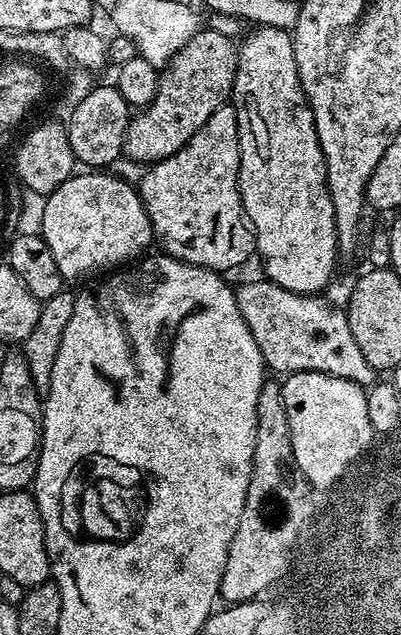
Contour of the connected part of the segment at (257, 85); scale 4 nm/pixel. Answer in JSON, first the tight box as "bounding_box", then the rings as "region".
{"bounding_box":[230,26,336,295],"region":[[[257,26],[253,35],[239,40],[236,76],[230,96],[236,108],[240,138],[240,200],[252,234],[256,236],[255,254],[264,262],[268,282],[299,295],[323,292],[334,278],[336,267],[336,214],[328,192],[328,174],[322,145],[314,125],[312,110],[298,77],[292,35],[282,28]]]}

